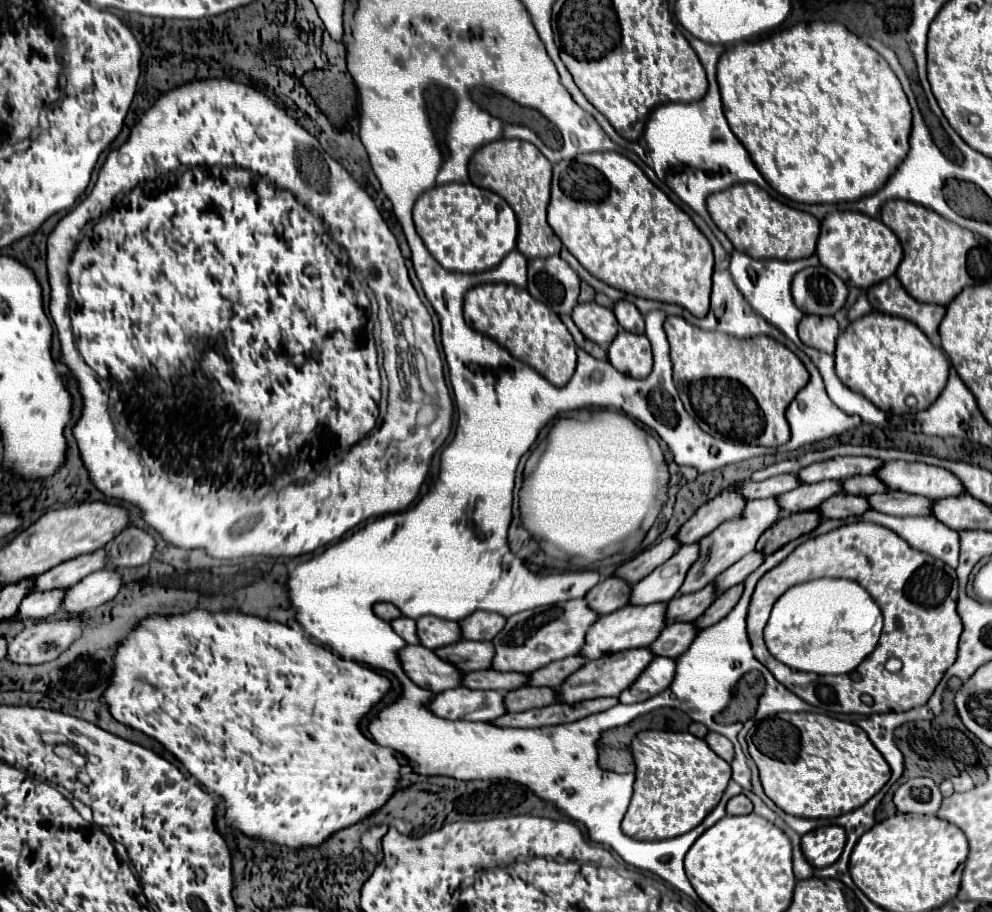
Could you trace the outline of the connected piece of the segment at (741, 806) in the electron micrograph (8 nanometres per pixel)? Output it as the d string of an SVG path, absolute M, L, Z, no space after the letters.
M743 793L731 797L729 803L727 803L727 813L729 815L747 815L751 811L753 811L753 803Z

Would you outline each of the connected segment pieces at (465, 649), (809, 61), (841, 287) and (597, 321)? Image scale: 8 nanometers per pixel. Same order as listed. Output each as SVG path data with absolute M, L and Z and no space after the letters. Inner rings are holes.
M461 639L455 645L447 645L447 647L437 649L435 653L465 673L489 669L489 663L493 663L493 643L491 641L485 643L485 641Z
M797 23L757 43L729 47L717 65L723 111L765 181L799 203L857 201L877 193L909 151L911 105L889 65L841 23Z
M807 267L793 277L791 295L807 315L835 315L847 301L847 285L827 267Z
M581 303L573 309L573 321L579 331L593 343L609 345L619 329L619 323L611 309L601 307L597 303Z

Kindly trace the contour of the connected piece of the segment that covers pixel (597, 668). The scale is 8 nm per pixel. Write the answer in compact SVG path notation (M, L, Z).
M639 647L639 649L627 649L627 651L619 651L613 655L605 655L601 659L595 661L587 661L585 667L581 667L579 671L575 671L559 689L561 697L559 701L565 703L577 703L583 699L595 699L595 697L619 697L621 691L625 691L631 683L635 683L635 679L647 669L647 665L653 661L653 651L649 651L649 647Z

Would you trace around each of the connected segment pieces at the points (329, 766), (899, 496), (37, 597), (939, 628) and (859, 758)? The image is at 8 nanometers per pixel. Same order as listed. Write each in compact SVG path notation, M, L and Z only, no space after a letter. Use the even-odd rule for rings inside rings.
M197 607L197 609L191 609L181 615L151 615L149 619L141 619L141 623L137 623L131 629L129 639L125 639L125 643L121 643L121 647L117 647L117 651L113 655L113 679L109 679L105 691L101 693L101 699L105 701L113 719L159 741L171 755L175 755L183 763L183 767L189 771L189 775L197 783L207 787L211 793L221 795L227 803L225 819L233 829L237 829L239 833L243 833L249 839L257 837L259 841L269 841L269 843L285 845L289 849L299 851L305 847L321 847L337 831L357 825L363 819L371 817L395 793L395 787L399 783L401 763L395 759L391 749L377 745L373 739L367 739L359 729L361 719L389 691L391 691L391 681L385 675L373 671L371 667L365 667L361 663L341 659L339 655L335 655L327 647L311 641L299 627L289 627L289 625L281 625L277 621L267 621L263 617L249 615L239 609L209 611L209 609ZM153 705L159 705L155 709L157 713L151 713Z
M887 491L869 495L869 505L879 513L897 515L897 517L931 517L929 515L929 499L921 495L909 495L901 491Z
M67 589L29 593L23 599L17 617L19 619L47 619L55 615L61 609L61 599L65 599L65 591Z
M857 521L805 541L783 563L761 577L749 605L747 633L757 661L761 661L789 691L823 713L873 715L909 711L929 701L945 671L957 659L957 643L961 635L961 619L957 615L957 589L959 585L955 569L931 557L929 553L921 553L909 547L905 539L883 525ZM821 577L851 579L859 583L875 599L883 613L881 639L873 655L869 655L869 659L857 667L863 677L857 683L853 683L849 675L809 675L805 671L793 671L791 667L785 667L785 663L777 663L777 659L773 659L765 647L763 629L775 601L785 593L785 589ZM889 657L903 661L899 673L889 673L885 669L885 661ZM863 695L871 695L873 705L863 703Z
M777 713L757 725L751 737L753 749L749 749L755 765L759 767L765 795L785 813L797 817L837 817L865 805L891 777L891 767L883 755L875 749L867 733L839 719L823 713Z

